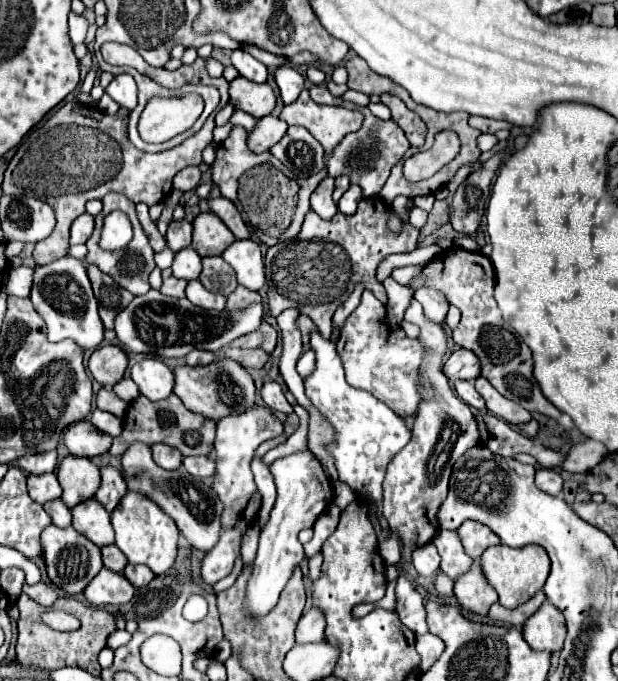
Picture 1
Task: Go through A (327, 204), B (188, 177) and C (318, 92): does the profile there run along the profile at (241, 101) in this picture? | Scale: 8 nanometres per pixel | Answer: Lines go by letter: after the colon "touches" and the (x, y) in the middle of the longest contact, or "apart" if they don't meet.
A: apart
B: apart
C: apart

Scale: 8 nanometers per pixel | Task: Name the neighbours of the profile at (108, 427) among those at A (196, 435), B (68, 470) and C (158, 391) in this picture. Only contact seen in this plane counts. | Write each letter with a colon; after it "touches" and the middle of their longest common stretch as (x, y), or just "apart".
A: touches (122, 428)
B: apart
C: apart

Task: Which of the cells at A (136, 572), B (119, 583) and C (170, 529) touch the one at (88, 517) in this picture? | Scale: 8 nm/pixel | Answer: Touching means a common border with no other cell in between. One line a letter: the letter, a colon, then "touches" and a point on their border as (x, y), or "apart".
A: apart
B: apart
C: touches (112, 527)

